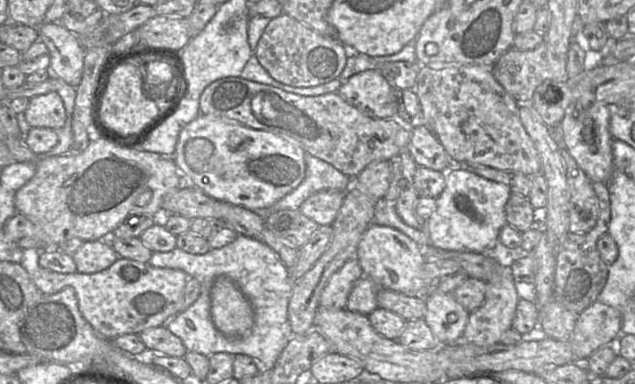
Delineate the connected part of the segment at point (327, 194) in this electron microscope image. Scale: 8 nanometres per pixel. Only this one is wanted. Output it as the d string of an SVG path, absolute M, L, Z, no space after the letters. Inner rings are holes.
M319 191L308 197L298 210L319 226L331 225L342 206L344 197L345 192Z

